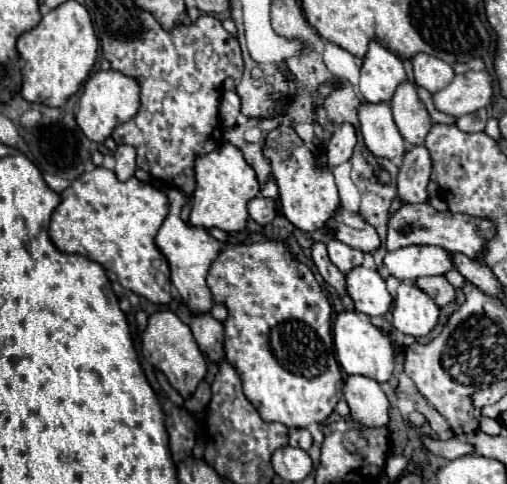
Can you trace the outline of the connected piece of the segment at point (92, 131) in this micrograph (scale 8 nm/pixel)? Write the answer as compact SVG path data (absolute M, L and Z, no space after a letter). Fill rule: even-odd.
M101 70L95 72L91 78L87 78L87 82L83 84L75 122L89 140L105 142L105 138L111 136L113 128L117 124L131 120L137 114L137 110L139 110L139 84L117 70L107 70L107 72Z

